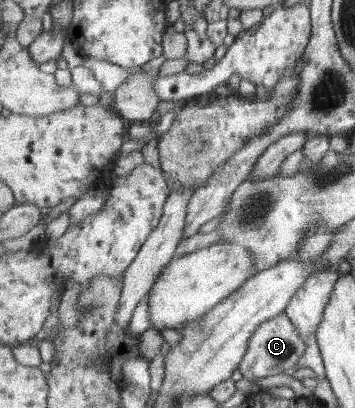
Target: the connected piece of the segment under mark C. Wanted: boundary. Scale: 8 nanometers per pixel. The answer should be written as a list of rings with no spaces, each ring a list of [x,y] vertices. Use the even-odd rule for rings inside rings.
[[[284,312],[278,318],[274,318],[270,322],[266,321],[254,331],[247,353],[241,362],[240,371],[244,378],[255,384],[258,378],[276,376],[292,367],[297,368],[301,365],[304,354],[306,354],[306,338],[301,335],[296,325]]]

